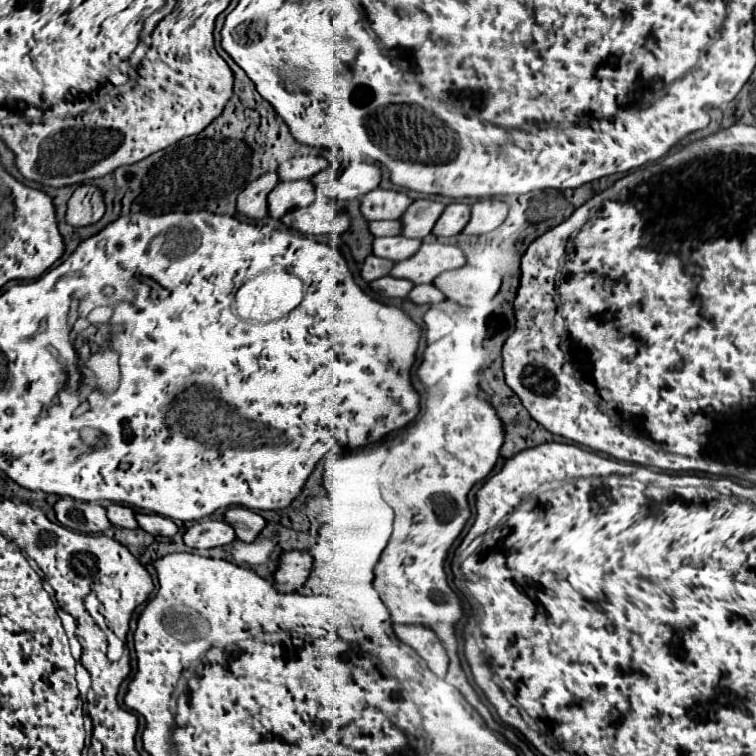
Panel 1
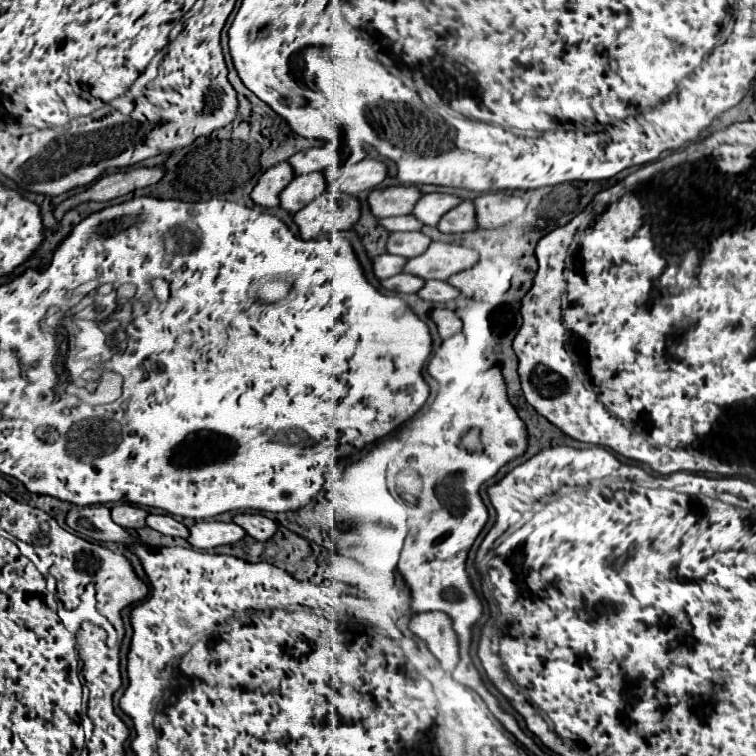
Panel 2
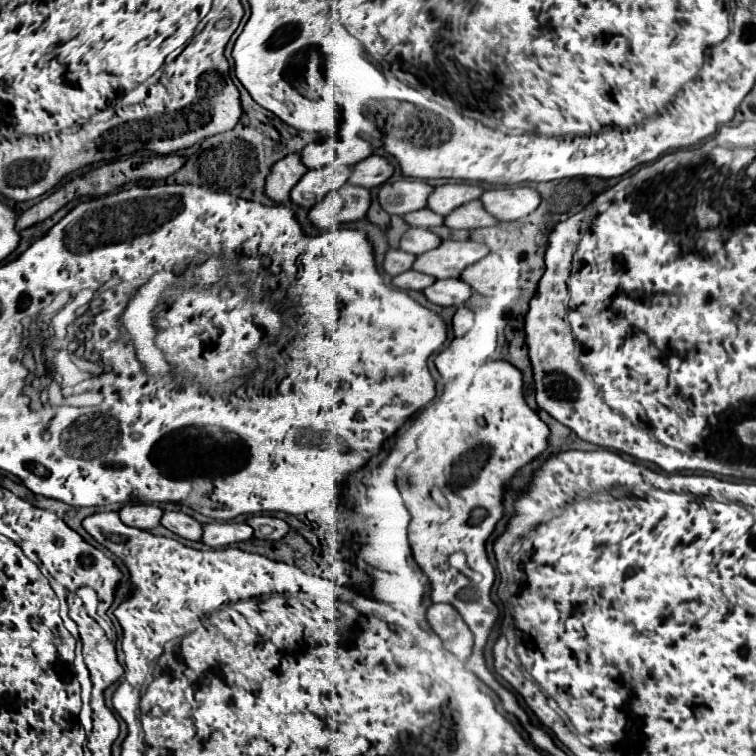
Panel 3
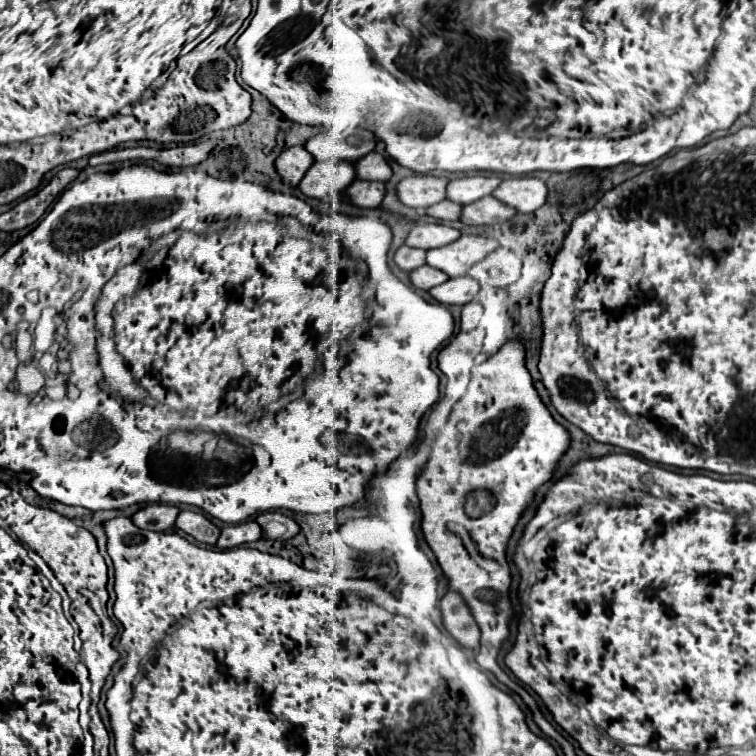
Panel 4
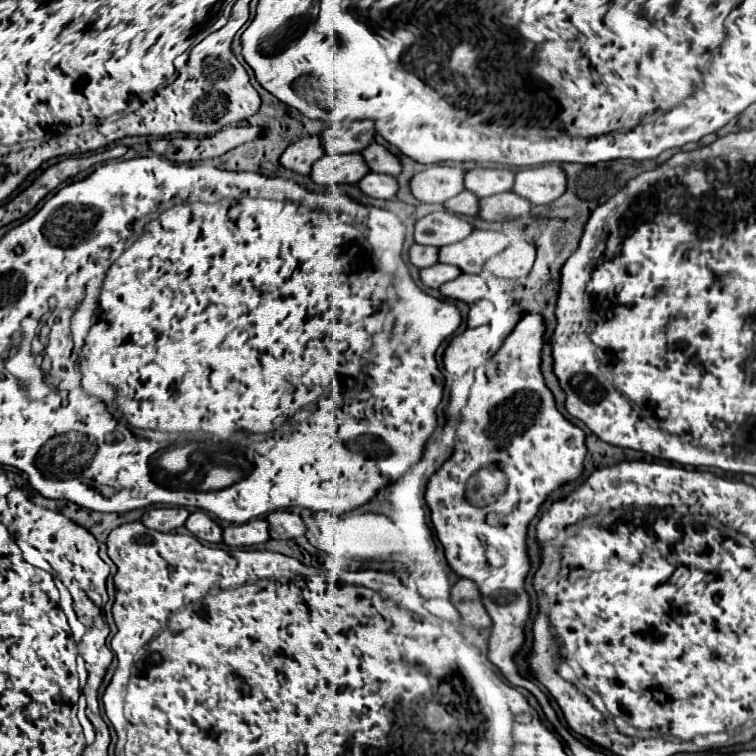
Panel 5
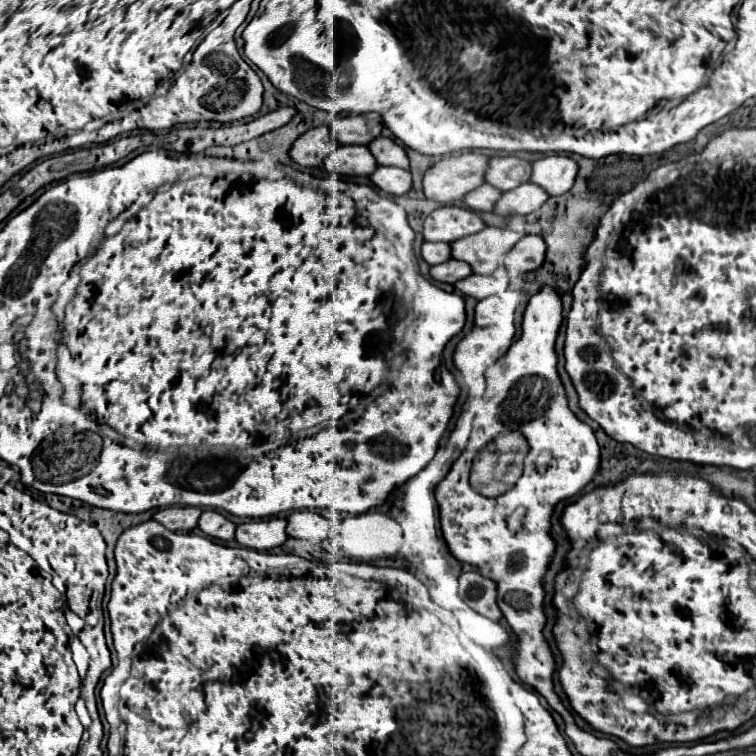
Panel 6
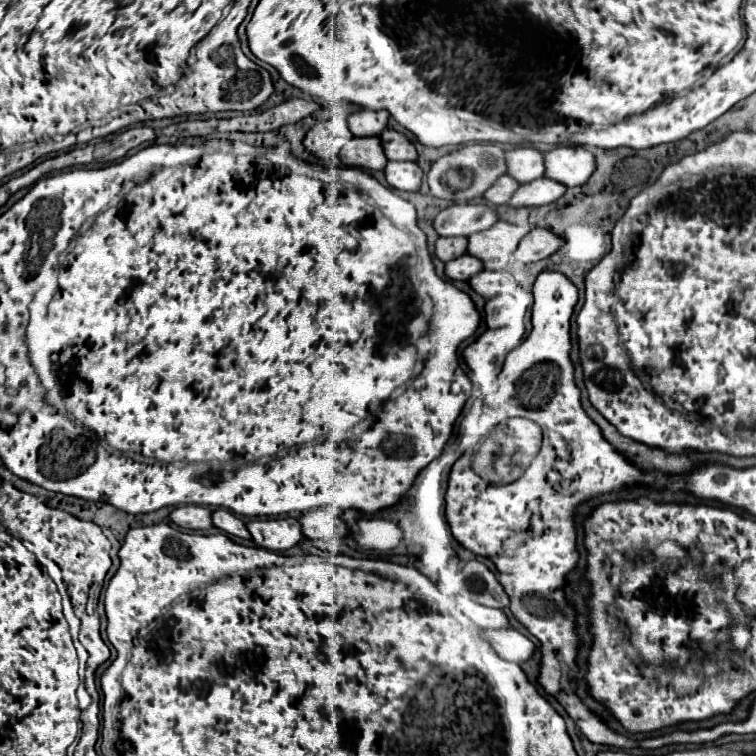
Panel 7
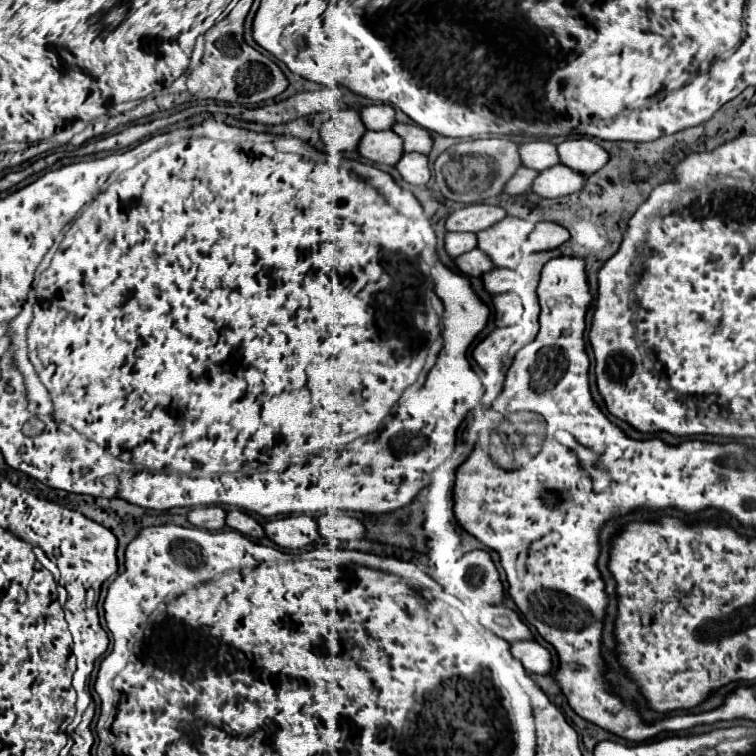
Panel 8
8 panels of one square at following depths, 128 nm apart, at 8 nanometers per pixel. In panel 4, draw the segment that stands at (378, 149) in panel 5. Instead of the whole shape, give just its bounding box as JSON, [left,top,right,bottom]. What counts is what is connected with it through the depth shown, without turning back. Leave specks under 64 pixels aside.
[354,152,392,182]

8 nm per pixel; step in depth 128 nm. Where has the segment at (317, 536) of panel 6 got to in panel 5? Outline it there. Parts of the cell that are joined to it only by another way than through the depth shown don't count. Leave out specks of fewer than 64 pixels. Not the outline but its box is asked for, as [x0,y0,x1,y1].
[266,510,306,538]

